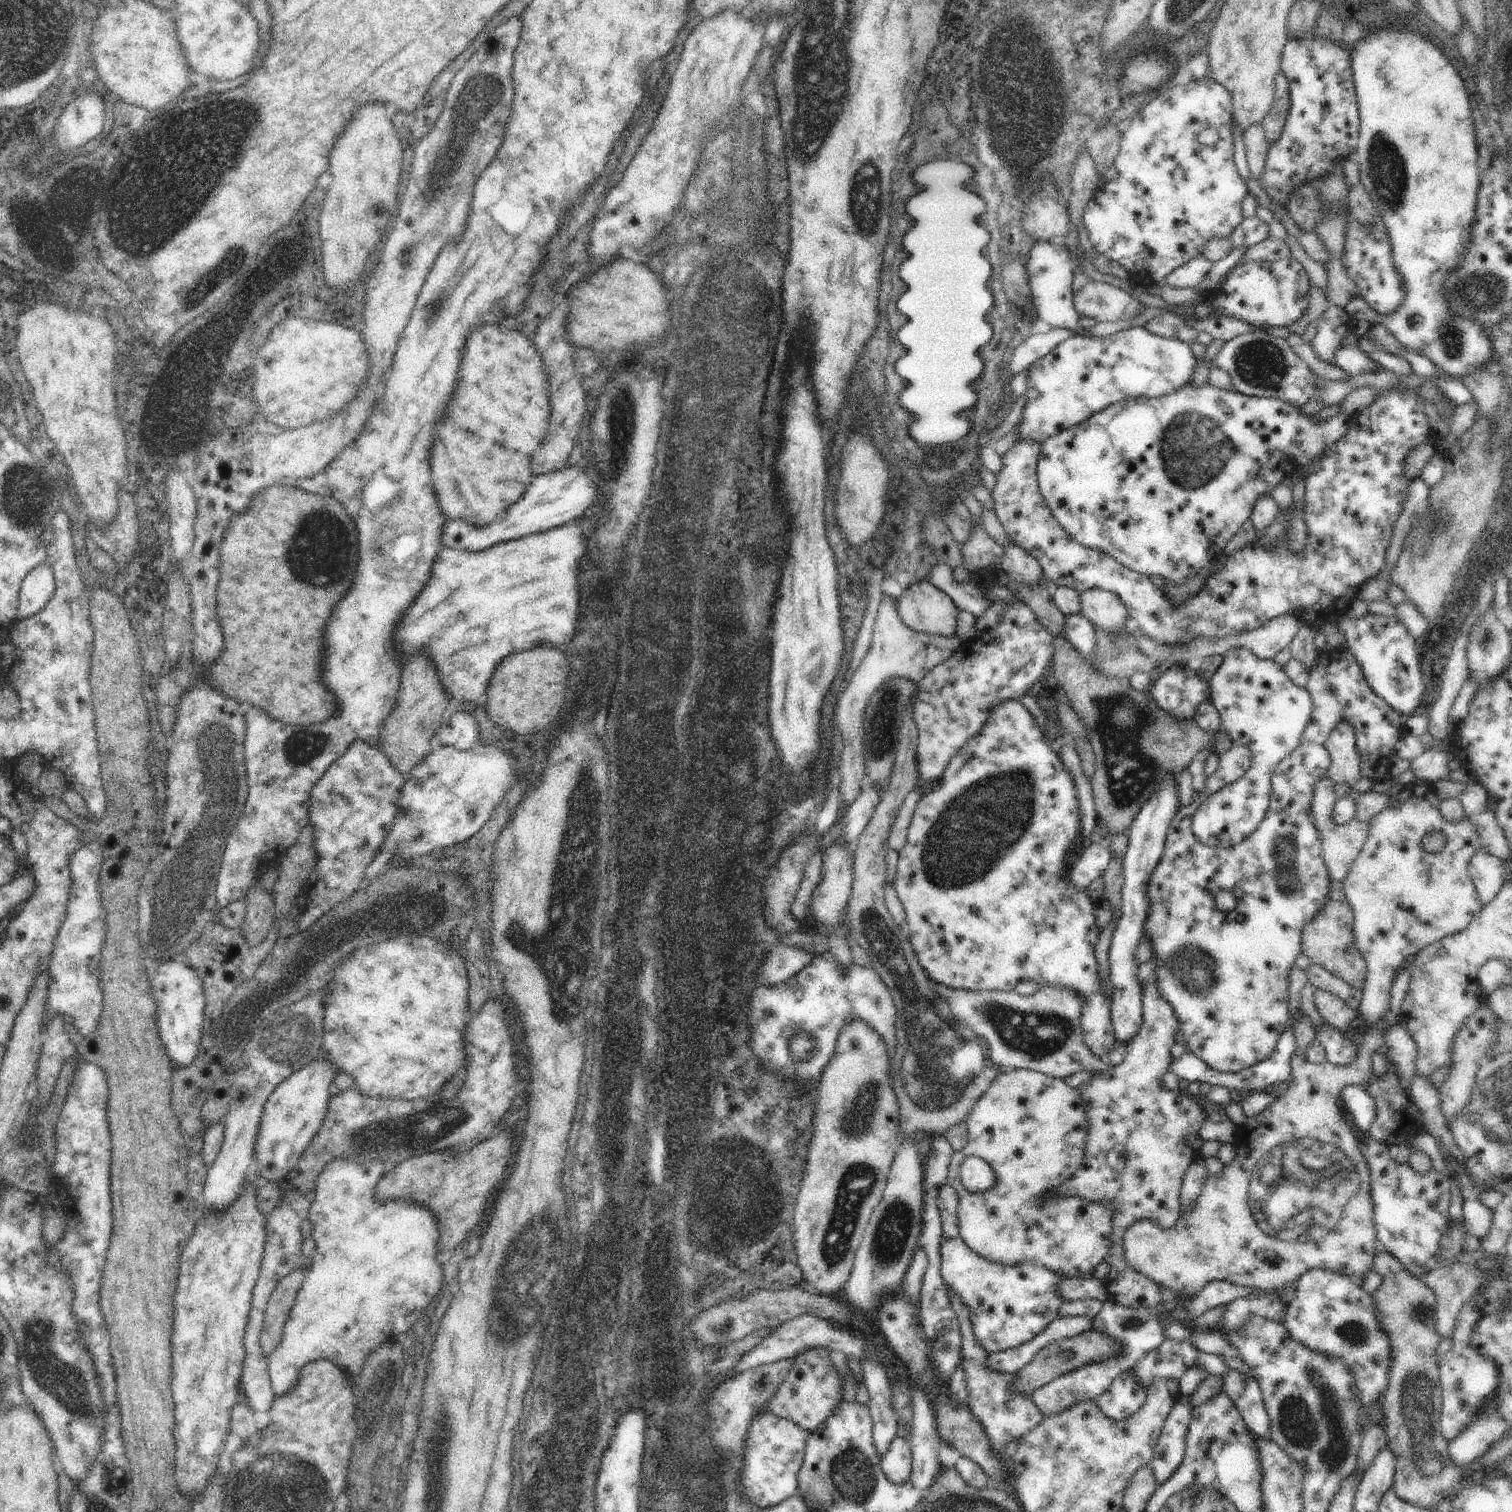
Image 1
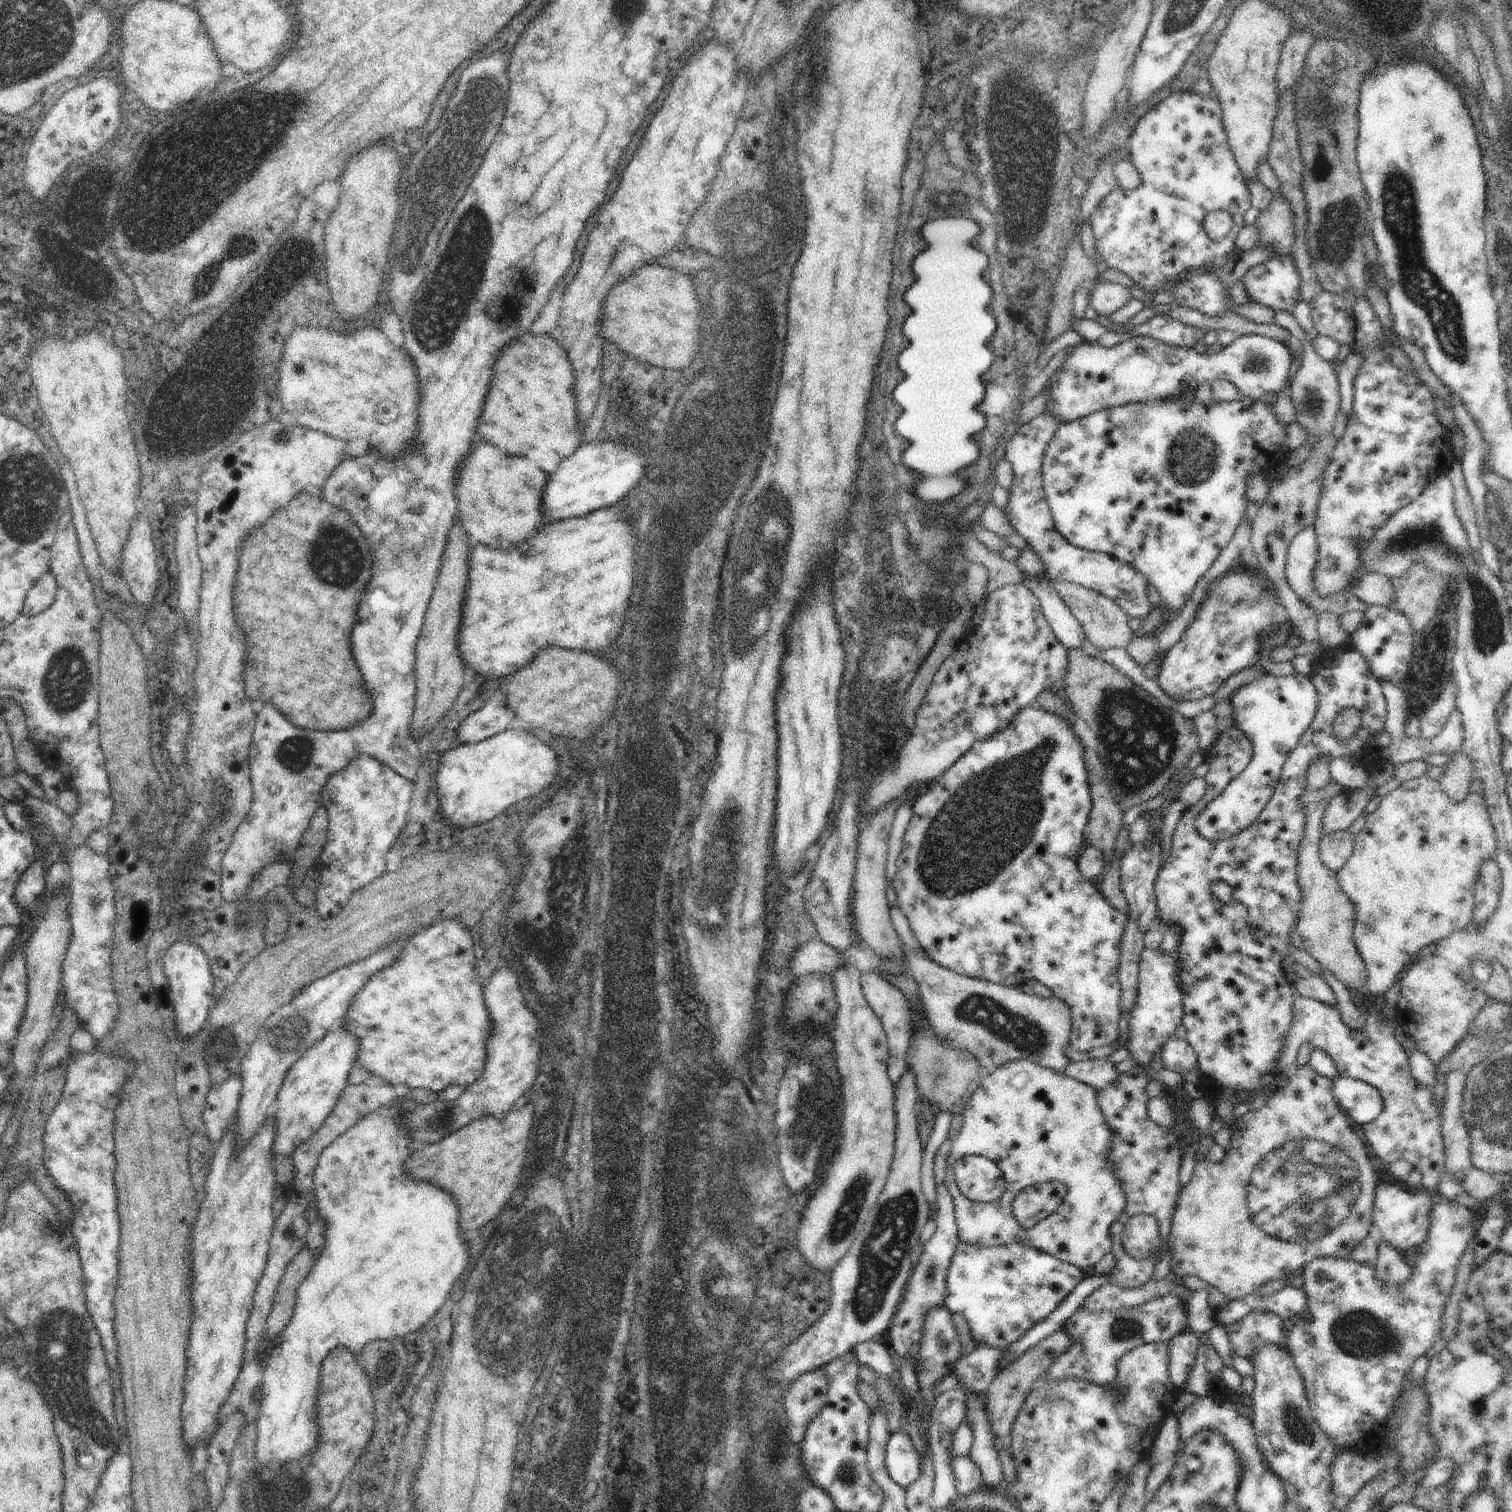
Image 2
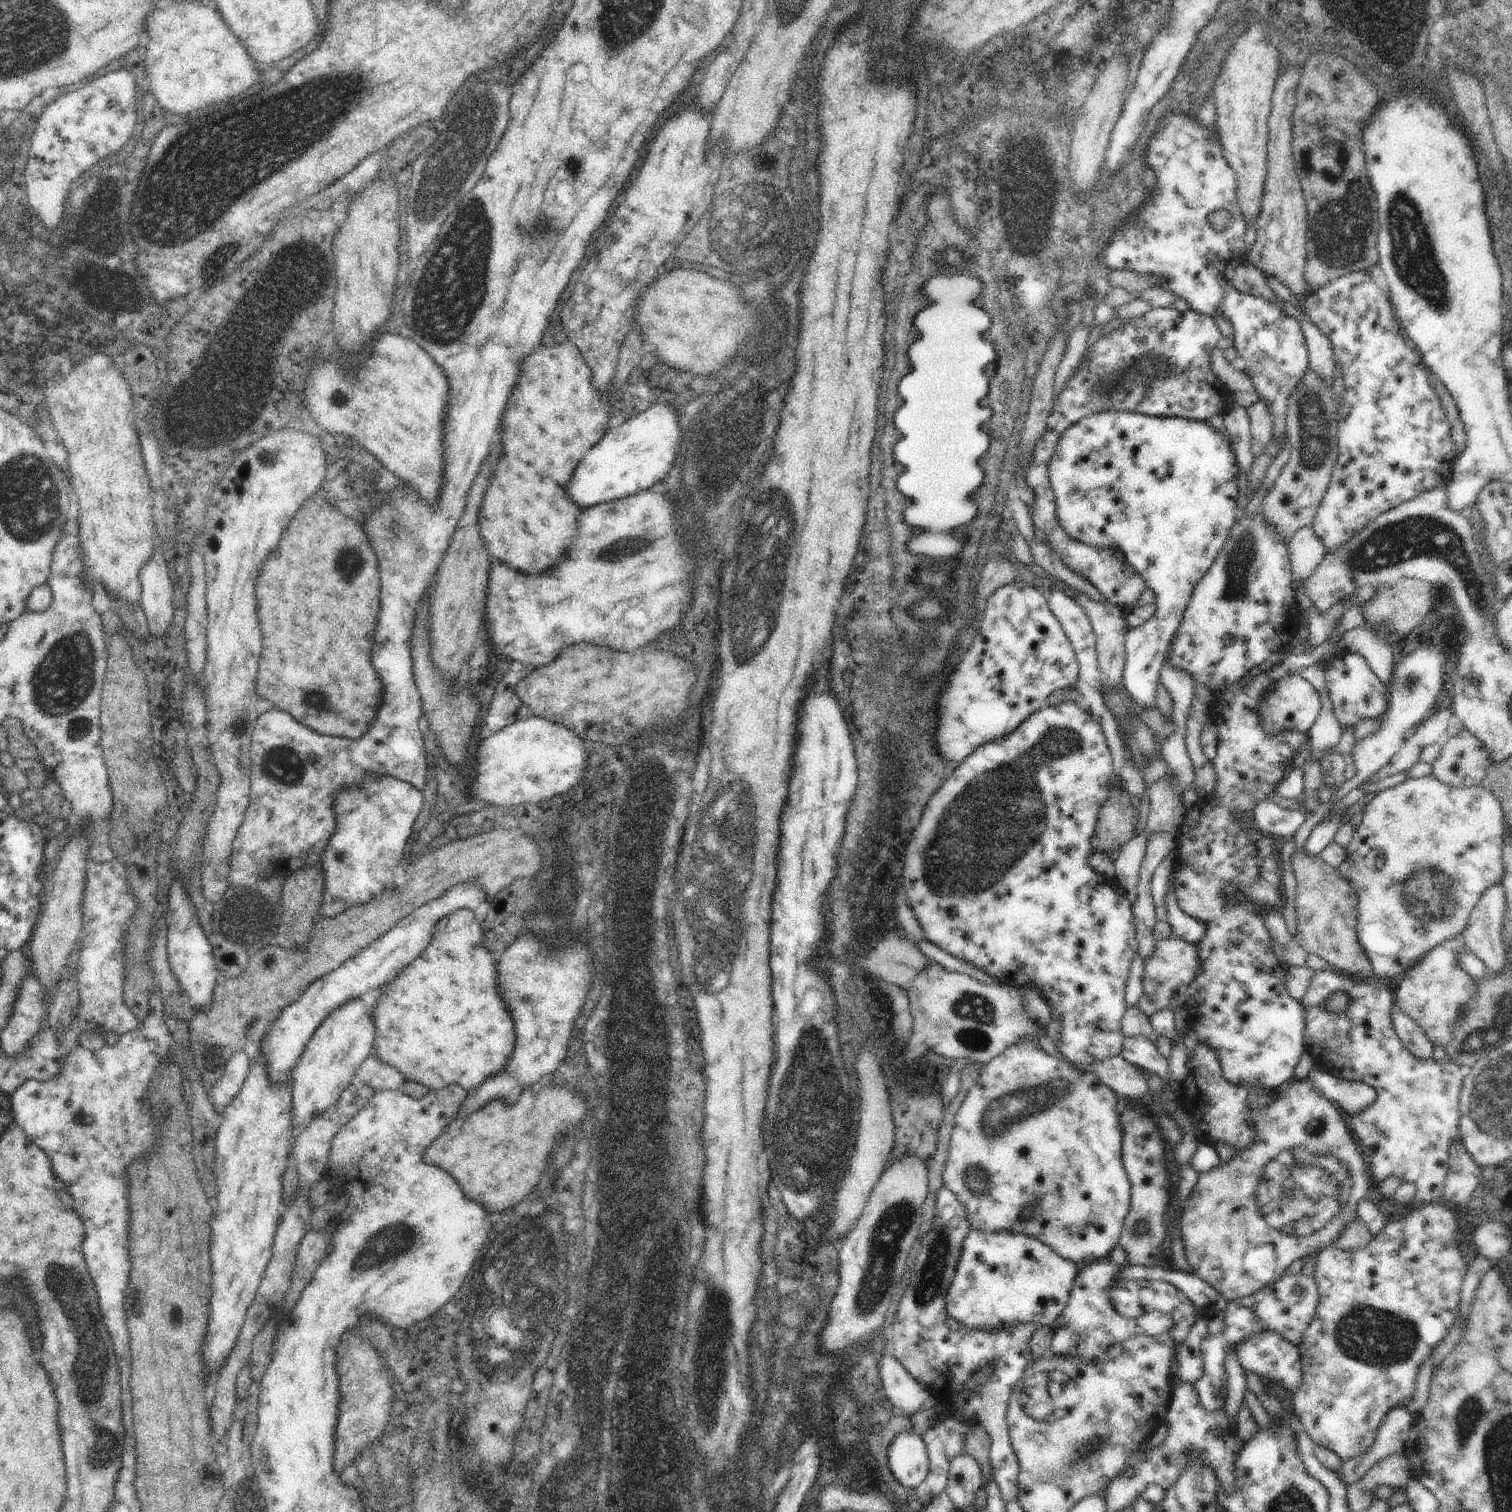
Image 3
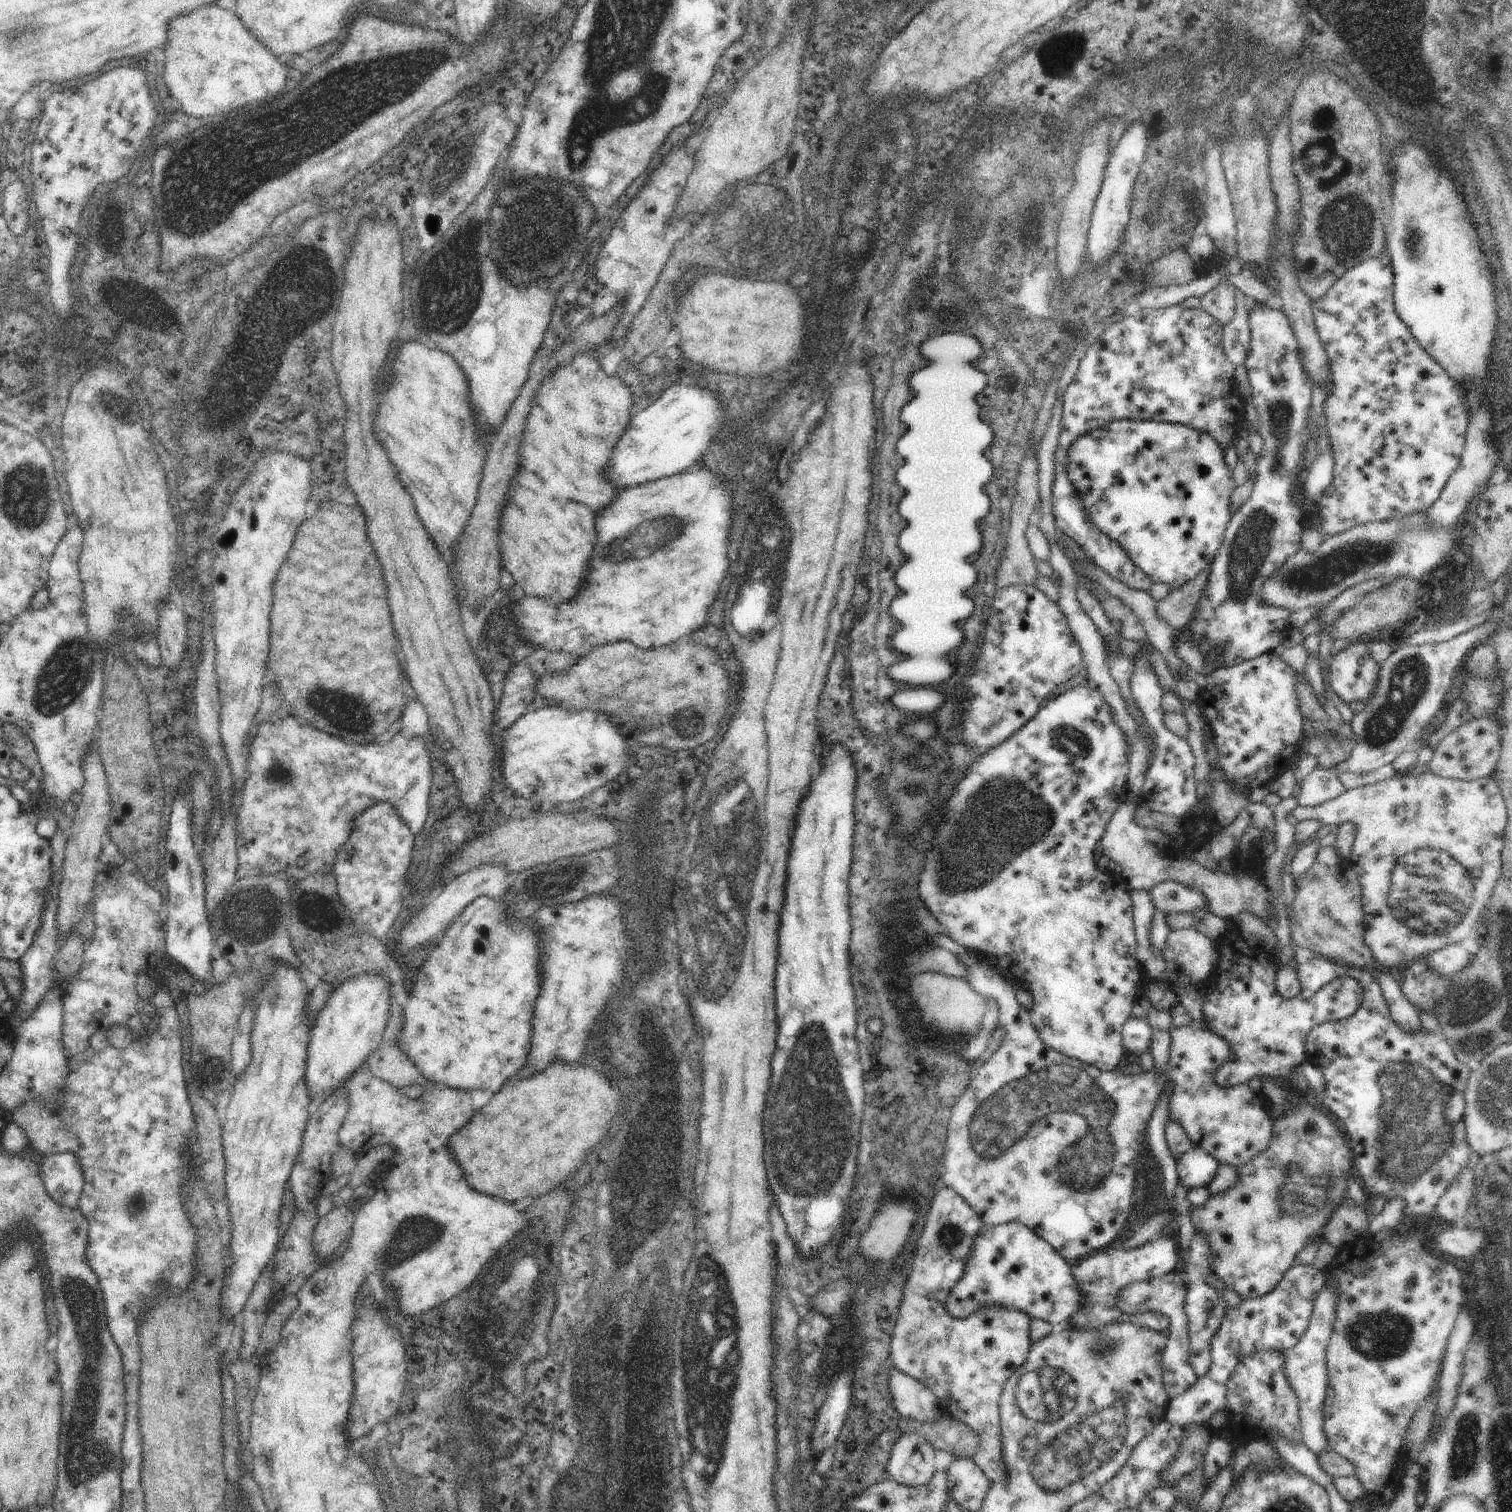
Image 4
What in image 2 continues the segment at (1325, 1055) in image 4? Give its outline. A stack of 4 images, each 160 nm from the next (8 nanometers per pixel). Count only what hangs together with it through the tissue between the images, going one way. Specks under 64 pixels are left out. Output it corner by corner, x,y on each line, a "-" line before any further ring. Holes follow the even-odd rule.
1295,997
1294,1008
1294,1022
1290,1026
1290,1030
1286,1032
1286,1038
1284,1038
1284,1049
1282,1052
1278,1052
1278,1060
1276,1060
1276,1078
1281,1079
1282,1083
1288,1081
1288,1072
1290,1072
1290,1066
1294,1064
1295,1057
1298,1055
1299,1049
1304,1044
1312,1044
1315,1048
1318,1048
1330,1058
1336,1066
1339,1077
1349,1077
1352,1079
1359,1079
1370,1086
1374,1086
1383,1102
1382,1112
1372,1122
1364,1124
1362,1129
1364,1130
1365,1140
1370,1144
1370,1149
1373,1150
1376,1157
1382,1159
1382,1161
1389,1165
1398,1161
1406,1160
1410,1162
1416,1170
1420,1170
1422,1174
1421,1186
1426,1190
1438,1190
1440,1186
1440,1178
1444,1174
1445,1170
1445,1147
1442,1137
1442,1106
1444,1102
1433,1103
1434,1095
1432,1092
1432,1086
1424,1086
1424,1084
1418,1084
1414,1078
1412,1078
1412,1072
1410,1072
1409,1056
1406,1055
1406,1050
1402,1048
1402,1045
1396,1040
1394,1036
1395,1028
1398,1021
1388,1020
1384,1016
1384,1008
1381,1002
1370,1002
1370,1005
1364,1006
1364,1010
1361,1012
1365,1016
1365,1025
1362,1029
1355,1031
1346,1026
1342,1022
1340,1011
1334,1006
1328,1006
1324,1002
1318,1002
1307,997

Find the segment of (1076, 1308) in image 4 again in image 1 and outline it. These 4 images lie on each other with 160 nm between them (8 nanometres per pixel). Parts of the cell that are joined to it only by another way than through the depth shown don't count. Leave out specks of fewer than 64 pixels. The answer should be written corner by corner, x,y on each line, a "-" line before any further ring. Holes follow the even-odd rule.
960,1236
952,1238
952,1240
944,1239
940,1253
942,1280
947,1290
956,1292
960,1296
961,1302
968,1306
974,1338
988,1353
1011,1350
1026,1342
1031,1342
1038,1334
1048,1329
1064,1304
1062,1296
1058,1294
1058,1284
1065,1277
1058,1276
1054,1270
1050,1270
1046,1266
1029,1261
1025,1261
1024,1264
1016,1264
1016,1266
1002,1266
996,1262
990,1262
986,1258
981,1258
976,1252
972,1252

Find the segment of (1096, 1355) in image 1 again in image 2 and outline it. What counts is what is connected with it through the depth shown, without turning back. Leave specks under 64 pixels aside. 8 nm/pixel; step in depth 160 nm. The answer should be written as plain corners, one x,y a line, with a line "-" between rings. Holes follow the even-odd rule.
1064,1329
1058,1330
1026,1350
1018,1360
1005,1366
1004,1370
994,1378
994,1382
990,1384
985,1395
986,1400
988,1400
986,1402
986,1412
988,1412
990,1428
992,1428
992,1434
995,1437
1006,1438
1011,1435
1014,1420
1016,1420
1024,1402
1028,1399
1033,1385
1047,1373
1050,1364
1072,1346
1070,1340
1072,1338
1066,1334

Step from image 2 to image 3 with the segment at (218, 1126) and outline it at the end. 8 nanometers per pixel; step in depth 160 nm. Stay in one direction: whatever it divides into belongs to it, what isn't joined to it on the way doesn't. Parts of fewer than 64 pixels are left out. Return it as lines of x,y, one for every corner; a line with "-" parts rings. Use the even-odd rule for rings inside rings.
242,1049
237,1050
227,1062
224,1074
213,1084
209,1093
209,1100
218,1116
221,1116
240,1092
250,1069
246,1052

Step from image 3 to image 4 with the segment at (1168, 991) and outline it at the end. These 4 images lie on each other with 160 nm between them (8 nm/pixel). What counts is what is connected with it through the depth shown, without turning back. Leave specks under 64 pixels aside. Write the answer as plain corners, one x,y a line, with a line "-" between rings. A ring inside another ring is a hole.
1194,927
1170,931
1163,948
1164,963
1161,966
1169,982
1186,987
1208,980
1219,959
1214,942

